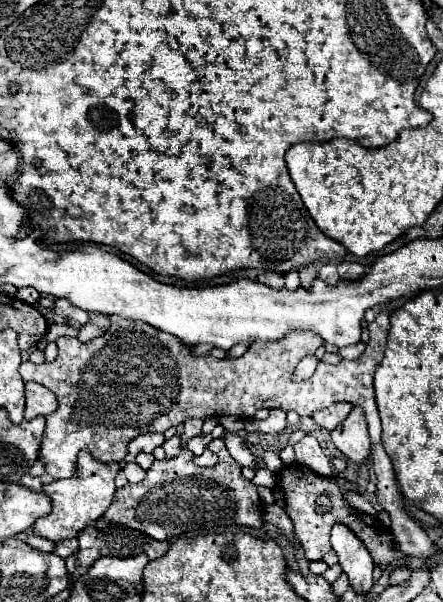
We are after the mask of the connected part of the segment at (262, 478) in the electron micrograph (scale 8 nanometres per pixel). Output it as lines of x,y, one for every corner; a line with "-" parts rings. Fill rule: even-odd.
257,468
253,482
255,482
257,486
267,486
267,488
273,490
275,484
277,484
277,476
275,476
271,470
267,470
267,468

